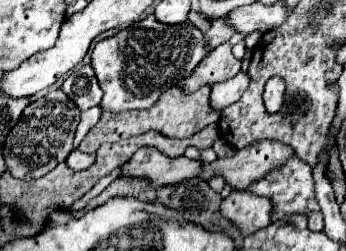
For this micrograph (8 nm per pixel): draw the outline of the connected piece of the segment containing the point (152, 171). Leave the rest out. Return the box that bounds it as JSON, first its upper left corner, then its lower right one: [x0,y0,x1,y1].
[123,148,205,188]

